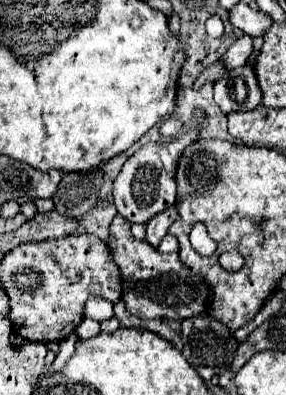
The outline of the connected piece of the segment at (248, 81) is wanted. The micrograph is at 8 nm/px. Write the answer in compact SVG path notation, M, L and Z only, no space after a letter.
M250 66L234 68L214 82L214 102L224 114L234 110L252 110L262 102L256 74Z

